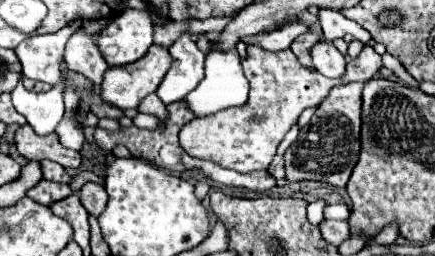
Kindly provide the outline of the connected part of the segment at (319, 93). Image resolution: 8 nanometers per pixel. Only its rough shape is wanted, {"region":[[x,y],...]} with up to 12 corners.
{"region":[[365,45],[341,78],[305,68],[291,48],[247,46],[249,100],[183,126],[195,158],[267,170],[305,108],[337,84],[367,82]]}

